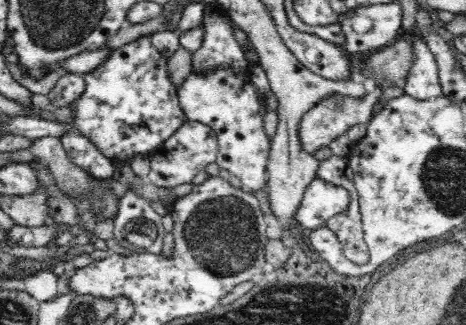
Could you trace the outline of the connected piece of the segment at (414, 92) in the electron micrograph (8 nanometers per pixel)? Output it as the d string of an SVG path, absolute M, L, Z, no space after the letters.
M412 34L408 39L413 46L413 63L403 81L404 92L420 100L442 96L438 65L434 54L428 49L428 43L418 34Z

